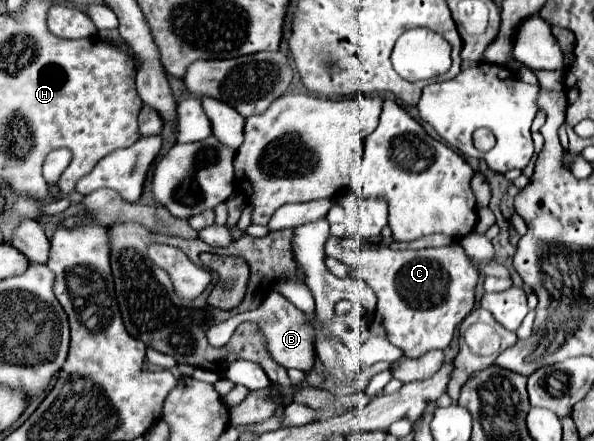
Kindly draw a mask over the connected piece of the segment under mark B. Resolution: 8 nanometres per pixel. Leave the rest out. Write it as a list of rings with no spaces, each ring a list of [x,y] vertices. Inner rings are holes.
[[[271,292],[259,308],[251,310],[251,312],[243,312],[243,314],[235,314],[231,316],[229,320],[221,322],[221,324],[215,324],[207,330],[207,340],[211,346],[223,346],[229,342],[231,334],[235,332],[235,328],[241,324],[241,322],[253,322],[259,326],[263,338],[265,338],[265,346],[267,346],[267,352],[269,356],[285,366],[285,368],[297,368],[297,370],[303,370],[303,372],[309,372],[313,368],[313,326],[311,326],[311,320],[313,320],[313,314],[305,314],[301,310],[295,308],[295,304],[291,304],[283,294],[279,292]]]

